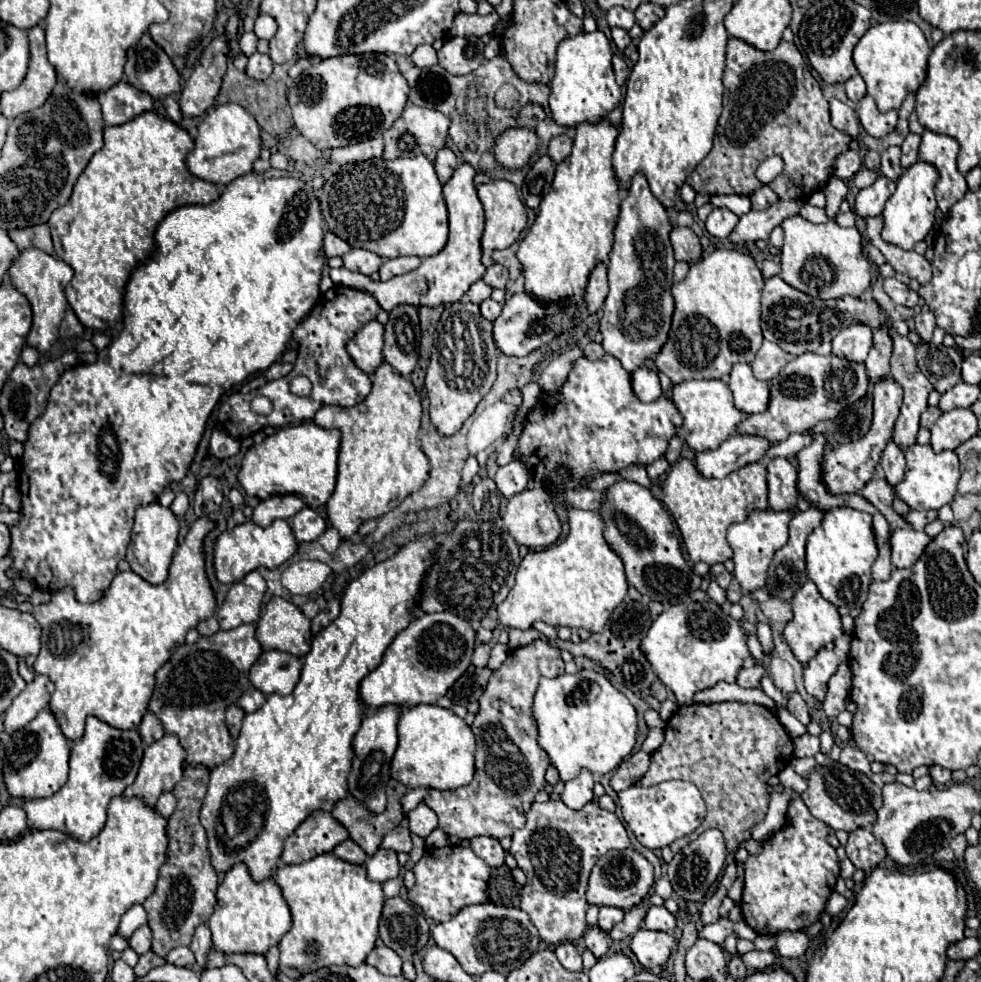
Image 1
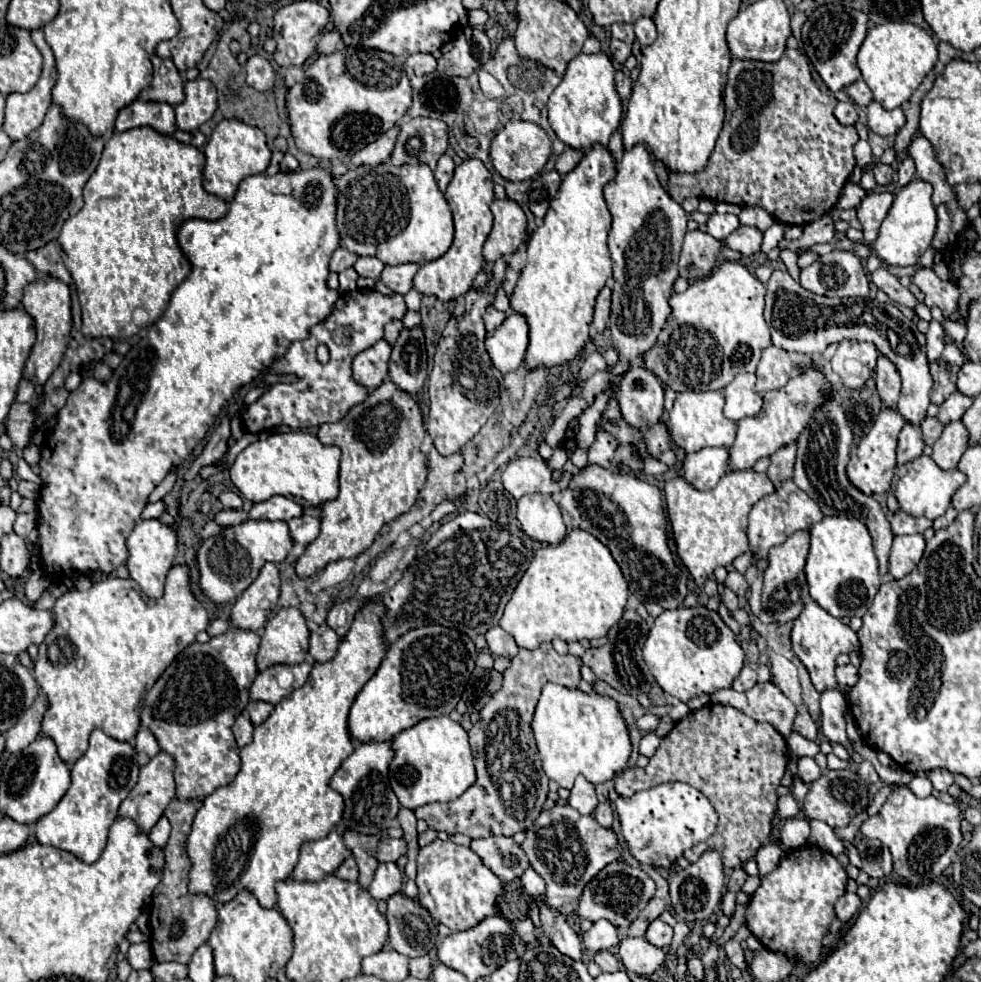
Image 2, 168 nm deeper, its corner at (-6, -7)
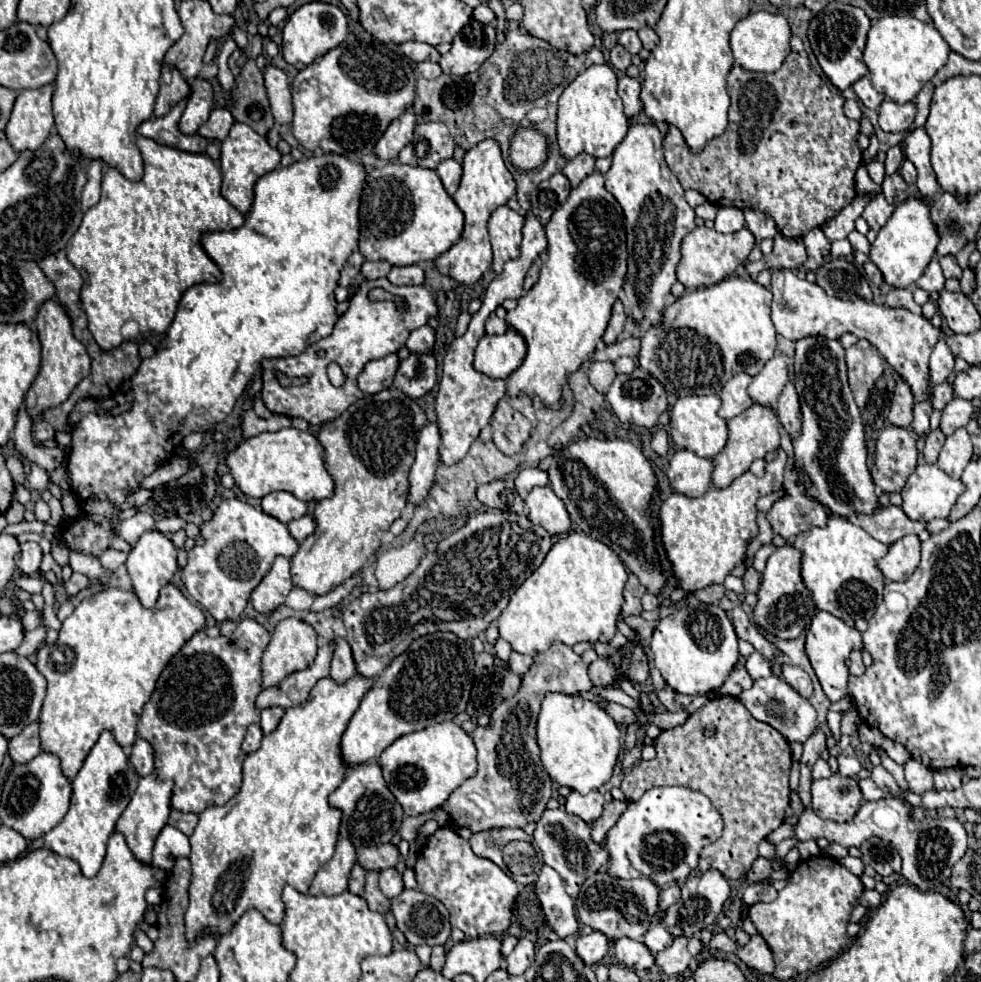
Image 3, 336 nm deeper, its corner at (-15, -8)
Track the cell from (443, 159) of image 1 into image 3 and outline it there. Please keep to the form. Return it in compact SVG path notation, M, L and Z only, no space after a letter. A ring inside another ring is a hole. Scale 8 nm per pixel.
M453 158L449 160L443 160L439 166L437 166L437 174L447 190L449 196L455 194L455 190L459 188L459 180L461 180L461 164L455 162Z

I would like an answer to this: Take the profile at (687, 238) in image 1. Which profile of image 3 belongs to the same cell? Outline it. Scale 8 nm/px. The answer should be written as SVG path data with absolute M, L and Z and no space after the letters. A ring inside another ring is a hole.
M697 226L695 230L691 230L681 244L681 260L677 264L677 280L689 288L689 290L697 290L697 288L707 288L711 284L717 284L719 280L729 278L749 256L749 252L757 246L755 236L747 230L741 228L735 234L719 234L713 228L707 226Z

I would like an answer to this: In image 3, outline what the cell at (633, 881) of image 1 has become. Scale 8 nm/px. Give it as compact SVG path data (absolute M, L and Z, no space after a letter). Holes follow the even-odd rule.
M599 870L595 876L589 876L585 880L579 896L575 898L575 912L585 926L603 932L611 942L623 936L631 940L641 940L659 910L657 902L659 902L659 888L645 876L637 880L621 880Z

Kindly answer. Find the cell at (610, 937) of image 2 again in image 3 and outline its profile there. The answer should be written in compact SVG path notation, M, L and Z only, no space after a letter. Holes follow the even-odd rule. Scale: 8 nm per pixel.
M591 932L589 936L579 936L577 944L575 944L577 956L587 966L593 966L593 964L601 962L605 958L605 954L607 954L607 948L609 948L609 940L601 932Z

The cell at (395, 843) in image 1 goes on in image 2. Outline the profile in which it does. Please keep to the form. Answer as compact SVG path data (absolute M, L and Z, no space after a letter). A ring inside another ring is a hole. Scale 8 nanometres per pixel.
M384 837L378 845L378 861L396 861L400 855L406 855L408 845L404 839Z

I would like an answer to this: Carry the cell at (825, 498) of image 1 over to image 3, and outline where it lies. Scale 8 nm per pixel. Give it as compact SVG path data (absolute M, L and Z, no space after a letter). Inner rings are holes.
M807 336L797 340L795 346L795 388L801 402L803 424L799 436L793 440L793 448L807 476L805 488L833 514L847 516L851 510L875 512L879 498L867 470L863 422L847 384L845 348L839 340L825 336Z

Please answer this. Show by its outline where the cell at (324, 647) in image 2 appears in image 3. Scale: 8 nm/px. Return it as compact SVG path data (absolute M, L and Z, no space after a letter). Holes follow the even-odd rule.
M335 638L335 644L337 644L337 648L335 648L335 654L331 660L331 674L329 676L337 684L345 684L349 678L357 676L357 668L355 668L349 644L343 638Z

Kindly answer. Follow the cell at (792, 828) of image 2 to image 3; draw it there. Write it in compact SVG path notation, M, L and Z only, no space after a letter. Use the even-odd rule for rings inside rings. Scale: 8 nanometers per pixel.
M815 840L799 842L799 844L797 844L797 850L799 850L799 854L801 854L801 858L803 858L803 860L807 860L807 858L811 858L811 856L819 856L819 854L821 854L821 850L819 850L819 846L817 846L817 842L815 842Z

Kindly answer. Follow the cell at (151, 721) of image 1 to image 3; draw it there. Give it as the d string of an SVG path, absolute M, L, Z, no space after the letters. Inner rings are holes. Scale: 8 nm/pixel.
M137 738L133 748L131 748L129 760L131 760L131 766L135 768L137 776L151 774L153 772L153 748L151 748L151 744L147 744L143 738Z

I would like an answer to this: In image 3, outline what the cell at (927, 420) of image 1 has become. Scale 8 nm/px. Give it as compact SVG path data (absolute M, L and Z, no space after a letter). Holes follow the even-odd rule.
M937 428L933 432L927 434L927 444L925 444L925 450L923 450L923 460L927 464L935 464L937 462L937 456L939 456L939 450L941 446L945 444L945 434Z

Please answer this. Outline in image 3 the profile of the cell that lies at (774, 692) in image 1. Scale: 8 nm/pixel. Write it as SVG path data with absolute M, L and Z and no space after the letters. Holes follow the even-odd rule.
M753 652L753 654L747 658L745 668L747 668L747 672L749 672L749 676L751 676L753 680L767 678L767 676L771 674L771 666L769 666L767 660L765 660L761 654L757 654L757 652Z

